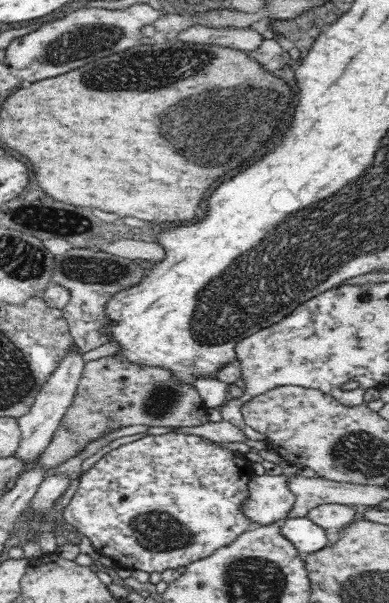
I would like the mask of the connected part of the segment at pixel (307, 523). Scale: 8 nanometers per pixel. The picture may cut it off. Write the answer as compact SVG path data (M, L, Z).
M306 516L286 518L281 525L280 534L282 537L286 537L303 556L317 552L328 544L327 532L322 529L322 526L314 524Z

